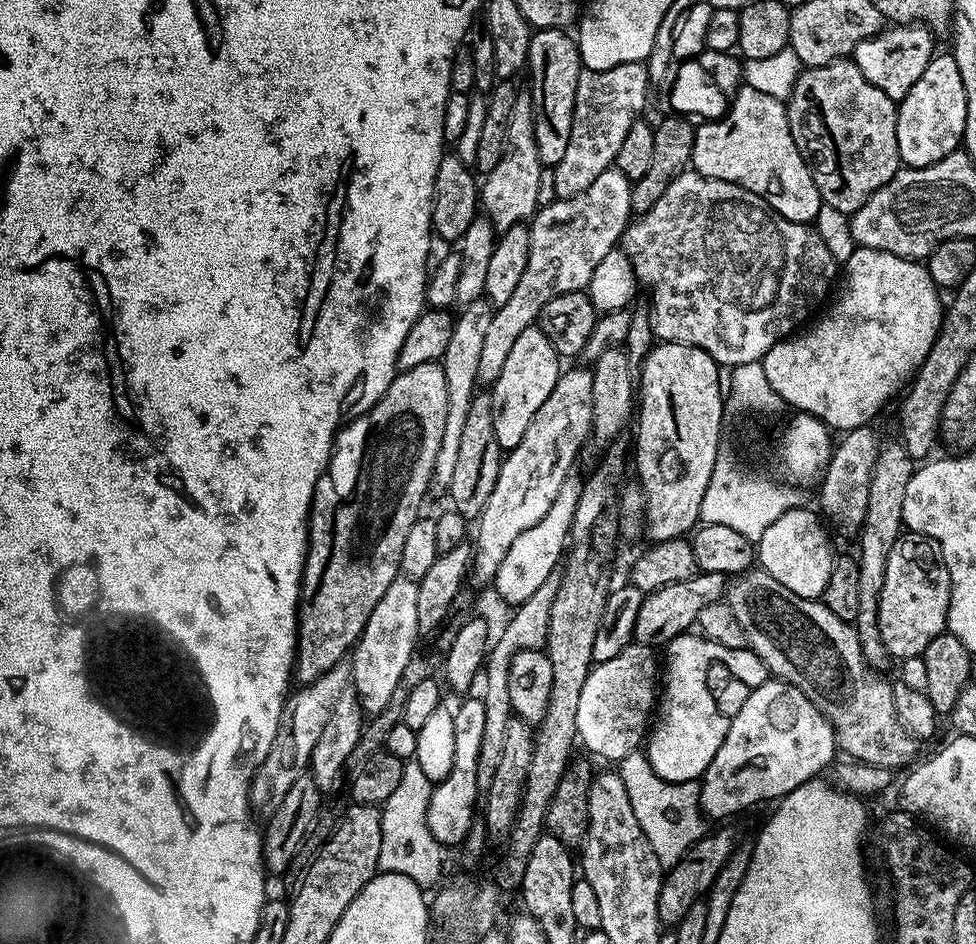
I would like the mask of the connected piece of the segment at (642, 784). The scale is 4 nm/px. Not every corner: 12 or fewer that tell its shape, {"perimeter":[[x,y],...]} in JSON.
{"perimeter":[[647,755],[619,761],[638,826],[658,862],[696,843],[695,780],[666,782]]}

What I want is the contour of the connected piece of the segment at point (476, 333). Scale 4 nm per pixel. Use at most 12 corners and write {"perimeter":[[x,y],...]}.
{"perimeter":[[463,305],[442,361],[448,409],[433,489],[447,490],[493,311]]}

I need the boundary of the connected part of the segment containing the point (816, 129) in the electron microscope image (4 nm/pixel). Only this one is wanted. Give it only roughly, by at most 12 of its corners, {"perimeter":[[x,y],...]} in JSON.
{"perimeter":[[851,59],[786,107],[820,199],[857,212],[900,171],[897,101]]}

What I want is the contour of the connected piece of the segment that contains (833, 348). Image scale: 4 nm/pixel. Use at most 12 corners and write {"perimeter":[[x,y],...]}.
{"perimeter":[[857,246],[764,378],[840,434],[934,346],[923,263]]}

